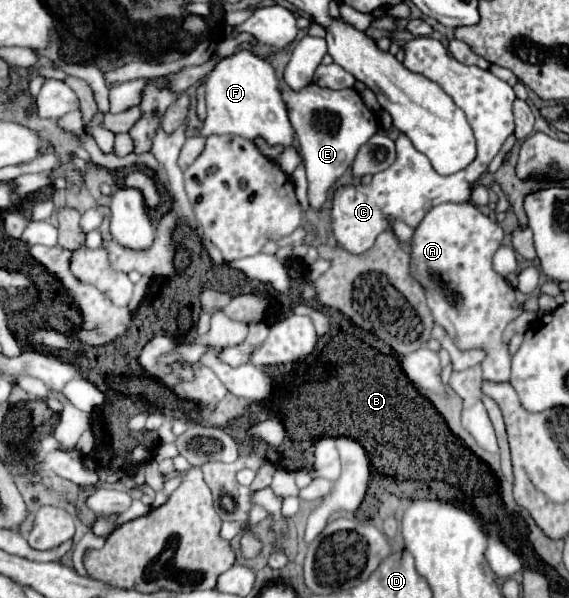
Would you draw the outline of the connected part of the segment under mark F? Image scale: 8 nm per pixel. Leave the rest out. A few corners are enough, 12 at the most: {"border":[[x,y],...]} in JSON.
{"border":[[240,49],[206,81],[202,136],[264,137],[302,157],[274,67]]}

